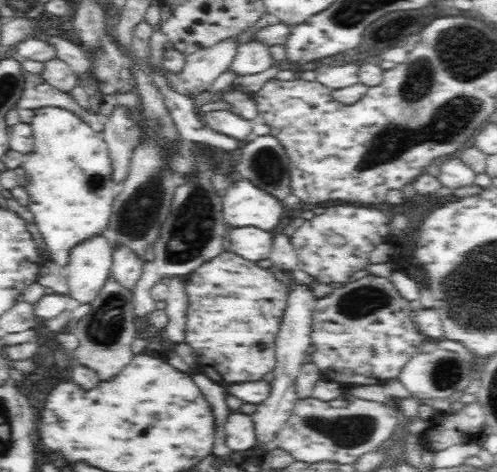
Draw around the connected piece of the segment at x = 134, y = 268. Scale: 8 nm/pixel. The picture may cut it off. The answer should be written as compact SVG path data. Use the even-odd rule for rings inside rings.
M113 247L109 277L125 291L132 294L143 271L141 265L142 263L132 254L132 251L124 247L119 247L119 249Z

